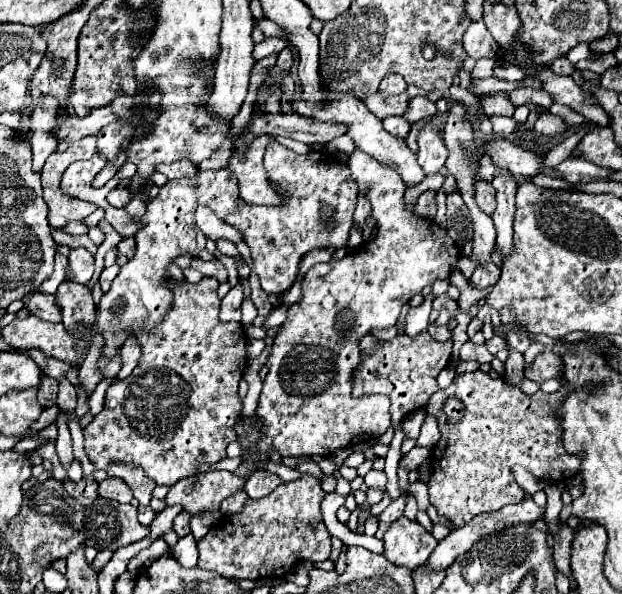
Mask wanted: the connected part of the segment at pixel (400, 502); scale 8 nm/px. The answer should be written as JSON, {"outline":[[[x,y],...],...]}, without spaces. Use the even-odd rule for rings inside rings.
{"outline":[[[402,493],[398,499],[394,499],[394,501],[380,513],[380,517],[378,517],[378,519],[380,519],[380,527],[378,527],[378,533],[376,533],[378,539],[384,537],[384,533],[386,533],[386,529],[390,527],[392,521],[396,521],[398,517],[402,517],[404,507],[406,507],[406,501],[408,501],[408,495]]]}

